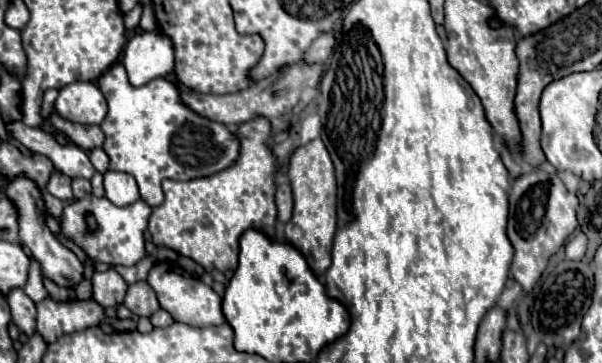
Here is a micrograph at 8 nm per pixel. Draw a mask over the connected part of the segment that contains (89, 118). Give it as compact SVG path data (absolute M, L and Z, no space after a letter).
M73 82L59 90L55 110L75 124L101 124L107 114L107 102L93 82Z

